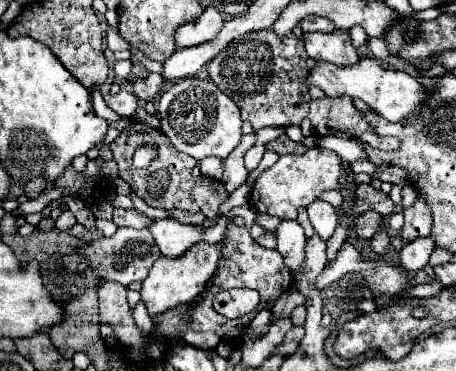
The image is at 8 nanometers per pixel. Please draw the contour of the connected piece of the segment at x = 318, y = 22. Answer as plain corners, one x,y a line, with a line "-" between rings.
305,17
301,21
301,31
307,33
307,31
335,31
335,25
329,21
329,19
323,19
323,17

